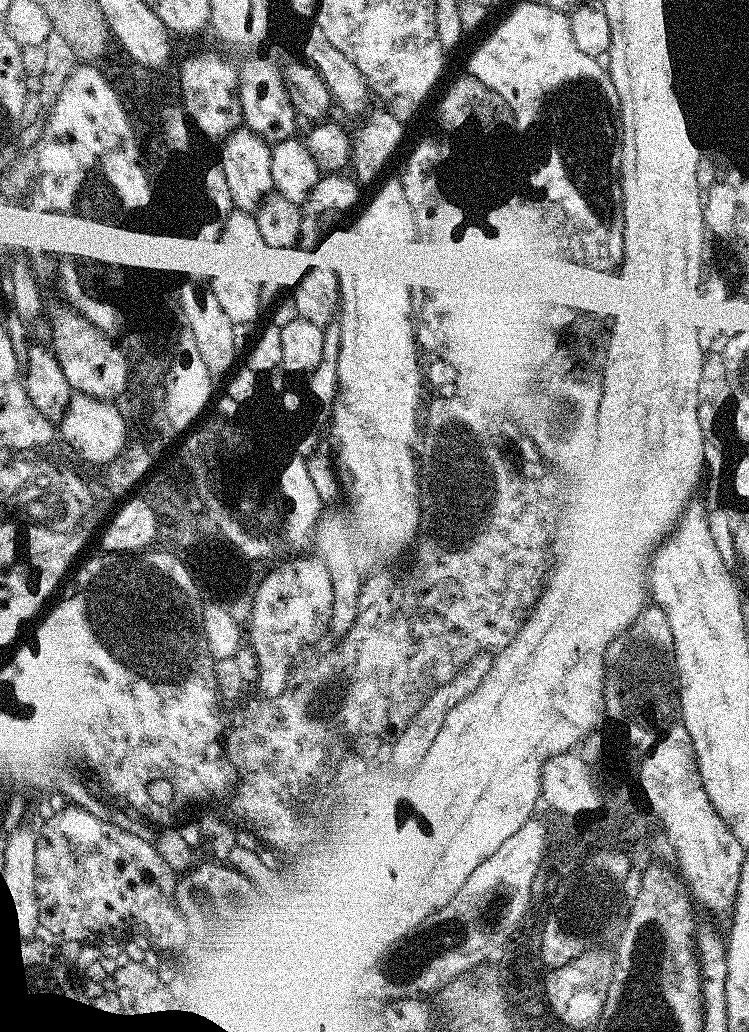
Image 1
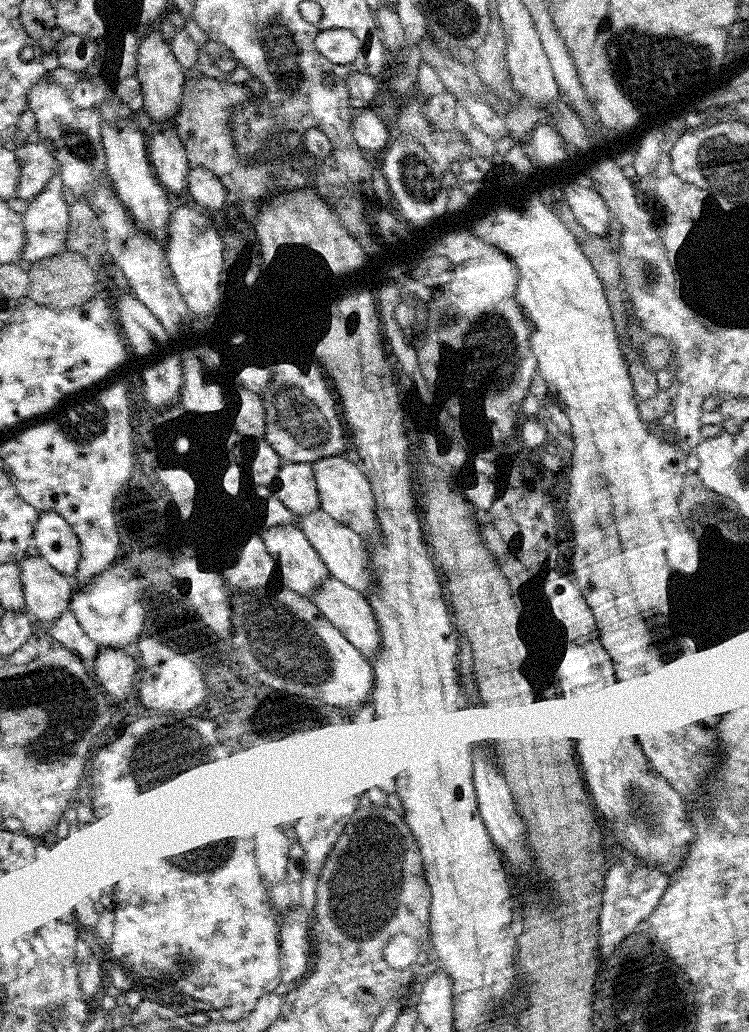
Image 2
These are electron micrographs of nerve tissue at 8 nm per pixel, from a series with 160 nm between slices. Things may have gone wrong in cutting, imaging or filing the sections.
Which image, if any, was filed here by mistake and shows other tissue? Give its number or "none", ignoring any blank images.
none

